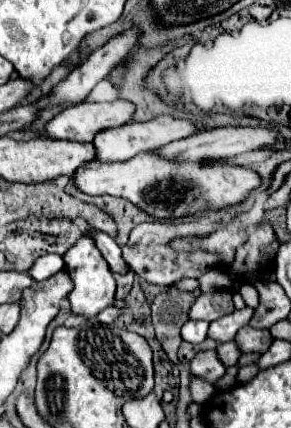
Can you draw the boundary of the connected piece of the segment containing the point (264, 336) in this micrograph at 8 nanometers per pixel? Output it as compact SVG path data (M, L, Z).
M250 325L242 327L242 331L236 335L236 341L240 343L240 351L242 353L250 353L250 351L268 351L270 343L272 343L272 335L268 329L254 329Z

